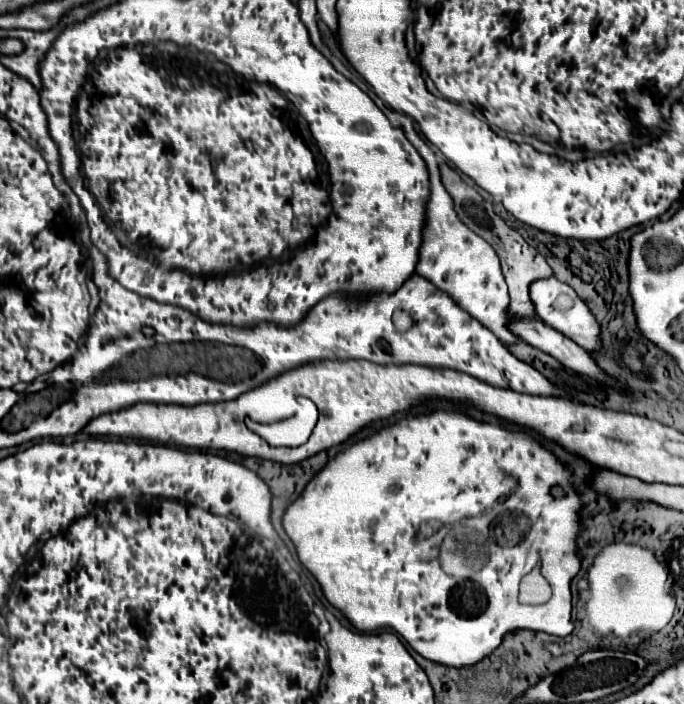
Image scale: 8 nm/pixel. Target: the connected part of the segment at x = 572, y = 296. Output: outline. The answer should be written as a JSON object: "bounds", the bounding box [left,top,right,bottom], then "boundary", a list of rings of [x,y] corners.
{"bounds":[530,277,604,353],"boundary":[[[550,277],[546,281],[536,281],[530,285],[530,299],[536,307],[536,313],[546,325],[554,327],[562,335],[578,343],[582,349],[586,349],[588,353],[600,353],[604,349],[600,341],[600,325],[596,325],[596,317],[588,313],[584,301],[580,301],[580,297],[572,289],[568,289],[568,285],[560,283],[556,277]]]}

